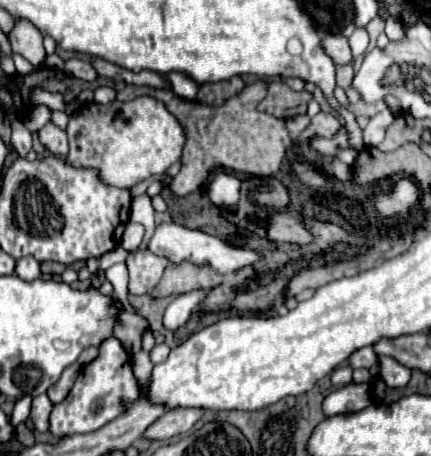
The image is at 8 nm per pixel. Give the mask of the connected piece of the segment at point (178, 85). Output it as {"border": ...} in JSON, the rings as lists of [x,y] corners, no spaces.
{"border":[[[172,72],[168,76],[170,84],[172,84],[172,90],[184,98],[184,100],[194,100],[196,94],[198,94],[198,84],[194,84],[190,78],[186,78],[184,74],[178,74],[178,72]]]}

